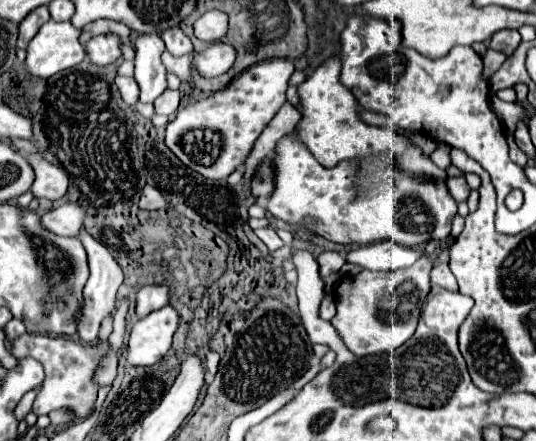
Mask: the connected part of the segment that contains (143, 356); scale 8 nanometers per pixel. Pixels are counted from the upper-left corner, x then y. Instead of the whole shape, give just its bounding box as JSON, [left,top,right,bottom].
[126,306,178,366]

